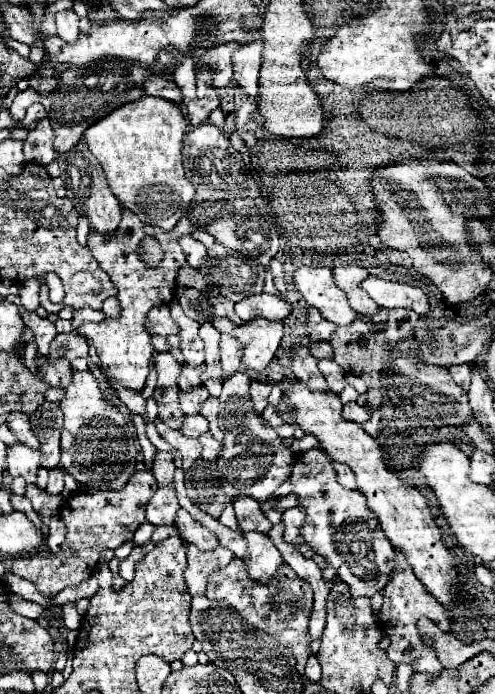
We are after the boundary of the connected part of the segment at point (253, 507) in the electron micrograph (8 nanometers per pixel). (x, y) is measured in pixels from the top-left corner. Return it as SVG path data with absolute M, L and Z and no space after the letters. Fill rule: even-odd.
M236 498L234 502L234 510L236 510L236 518L238 518L238 526L244 532L270 532L272 522L266 518L266 514L262 512L260 502L256 502L254 498Z

